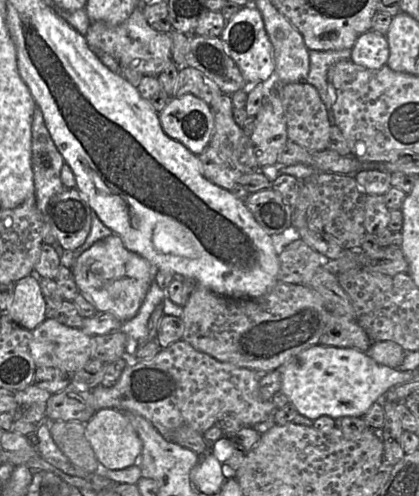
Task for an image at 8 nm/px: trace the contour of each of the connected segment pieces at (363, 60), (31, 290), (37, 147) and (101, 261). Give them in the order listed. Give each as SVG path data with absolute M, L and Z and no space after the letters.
M369 30L358 37L351 49L350 59L367 69L380 69L387 64L389 45L386 35Z
M27 276L15 283L7 316L19 326L33 331L48 317L48 307L37 276Z
M36 107L32 121L32 169L35 202L42 215L50 199L66 189L61 180L64 162L45 125L41 109Z
M115 233L84 251L70 269L79 292L97 311L111 314L122 322L132 319L138 313L157 271L148 260L129 251Z

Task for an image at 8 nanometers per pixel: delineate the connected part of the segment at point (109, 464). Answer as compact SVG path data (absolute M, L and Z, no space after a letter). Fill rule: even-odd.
M100 409L85 427L99 469L120 470L138 463L142 441L123 411Z

